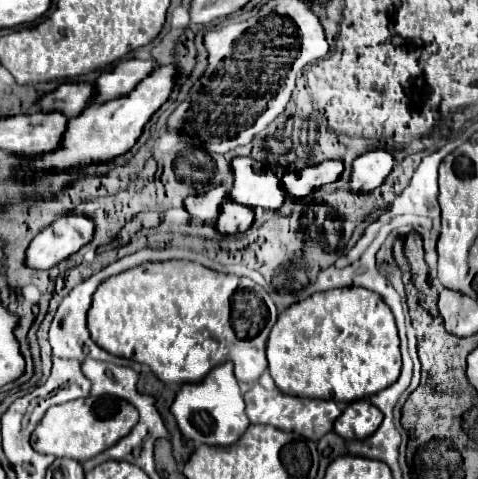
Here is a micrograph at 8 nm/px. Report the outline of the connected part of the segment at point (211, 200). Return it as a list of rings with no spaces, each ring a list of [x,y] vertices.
[[[217,186],[215,190],[211,190],[207,194],[189,196],[185,200],[185,208],[193,218],[197,218],[201,222],[209,222],[219,216],[219,210],[221,210],[221,204],[225,198],[229,198],[229,188]]]

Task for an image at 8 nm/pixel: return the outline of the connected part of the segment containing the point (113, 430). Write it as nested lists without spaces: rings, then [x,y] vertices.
[[[87,396],[87,398],[79,398],[73,402],[49,408],[33,432],[31,444],[41,454],[51,454],[59,458],[75,458],[79,462],[85,462],[97,456],[99,452],[111,448],[123,436],[127,436],[137,424],[137,420],[139,420],[139,412],[127,400],[113,398],[113,396],[101,396],[101,398]]]

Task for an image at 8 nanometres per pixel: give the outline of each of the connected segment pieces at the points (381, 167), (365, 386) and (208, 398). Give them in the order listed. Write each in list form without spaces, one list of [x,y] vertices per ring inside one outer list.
[[[371,150],[361,154],[353,162],[351,188],[353,192],[371,192],[383,184],[383,180],[393,170],[393,156],[387,150]]]
[[[371,290],[317,292],[279,314],[267,340],[267,360],[277,388],[285,394],[347,404],[369,398],[397,382],[401,372],[395,318]]]
[[[225,362],[213,368],[201,382],[183,384],[171,404],[171,414],[175,416],[181,436],[185,440],[193,440],[195,444],[211,444],[211,446],[231,446],[249,426],[249,418],[245,414],[245,402],[239,390],[239,384],[233,376],[233,364]]]

